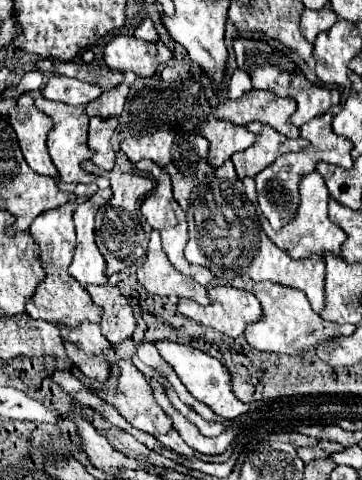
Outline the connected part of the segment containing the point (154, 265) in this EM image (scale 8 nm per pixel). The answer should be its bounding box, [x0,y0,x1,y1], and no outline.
[138,230,210,304]

